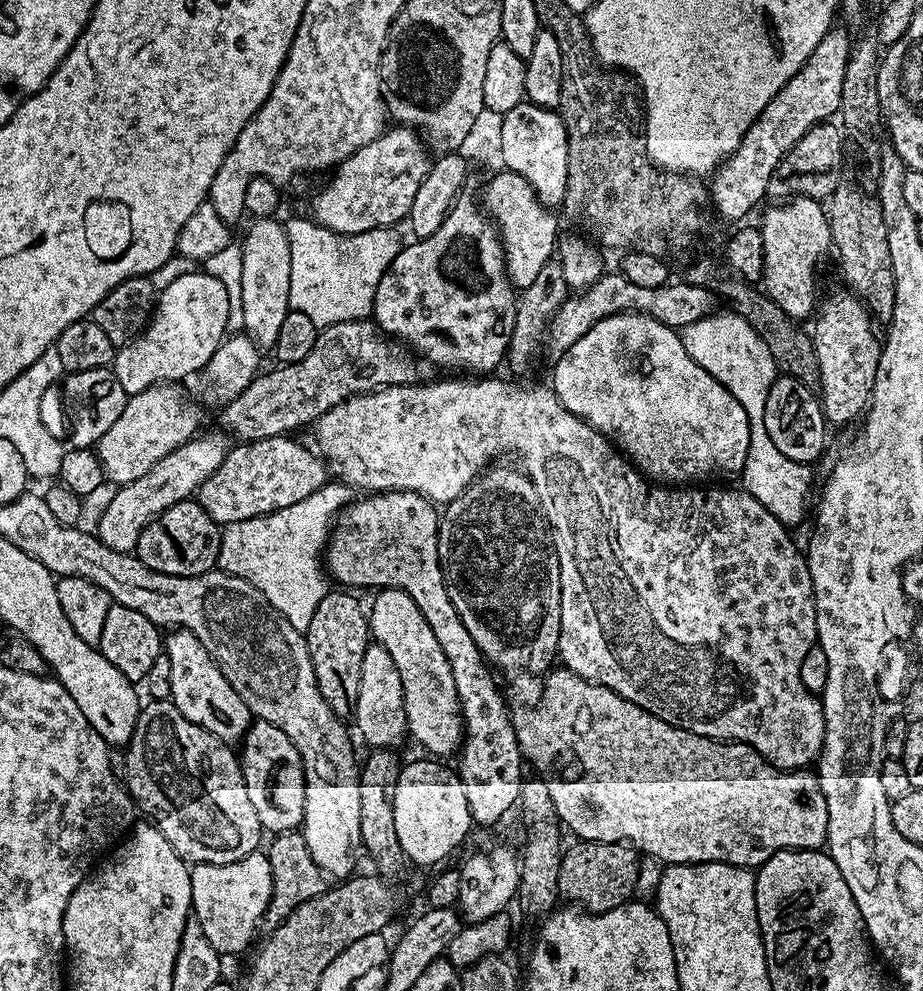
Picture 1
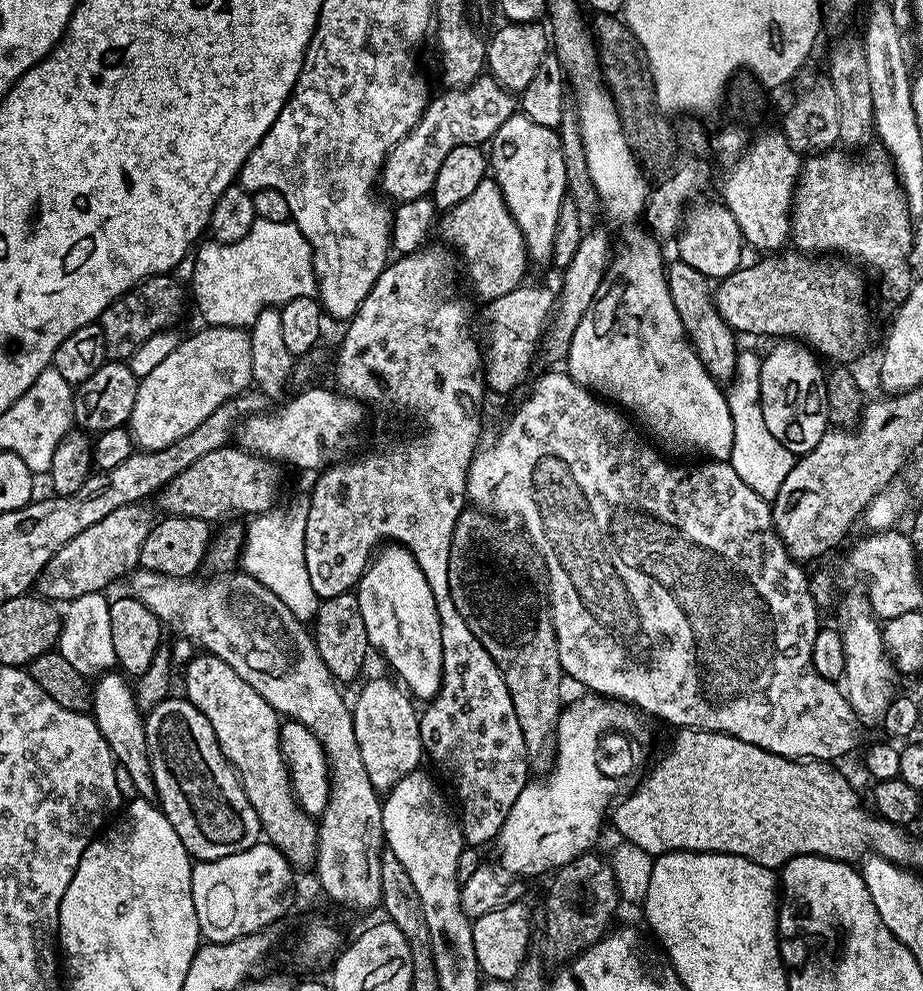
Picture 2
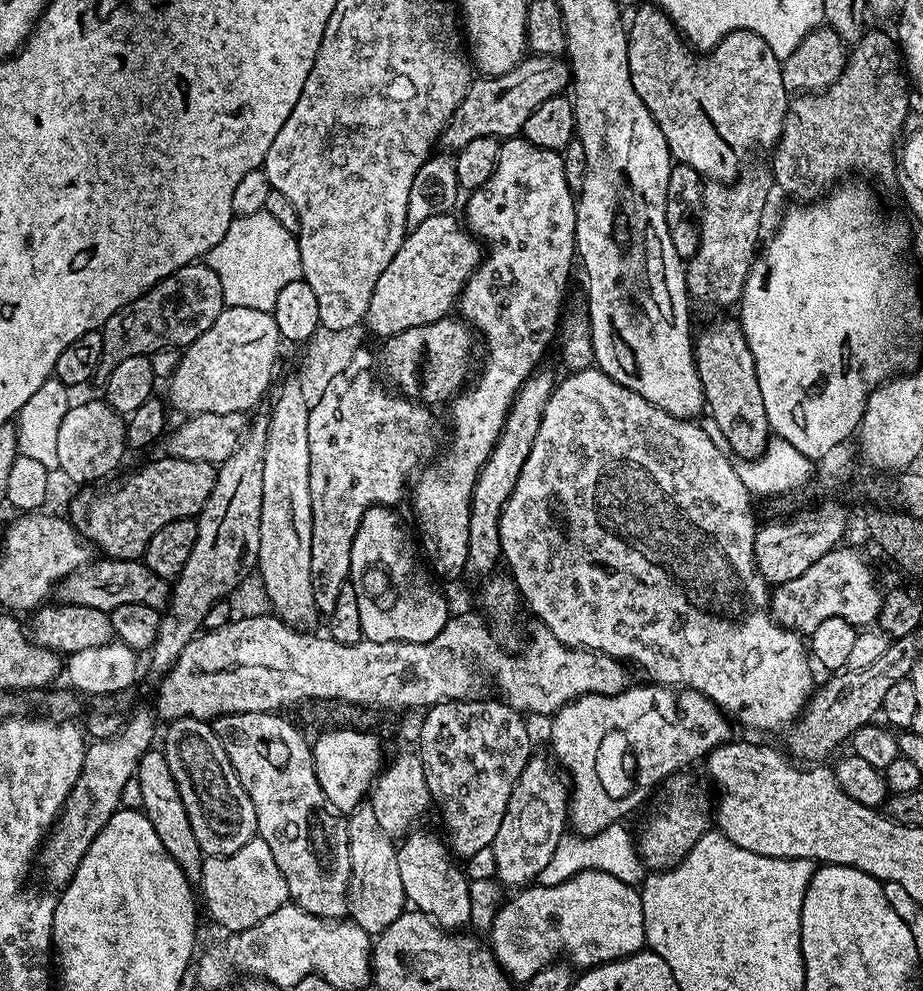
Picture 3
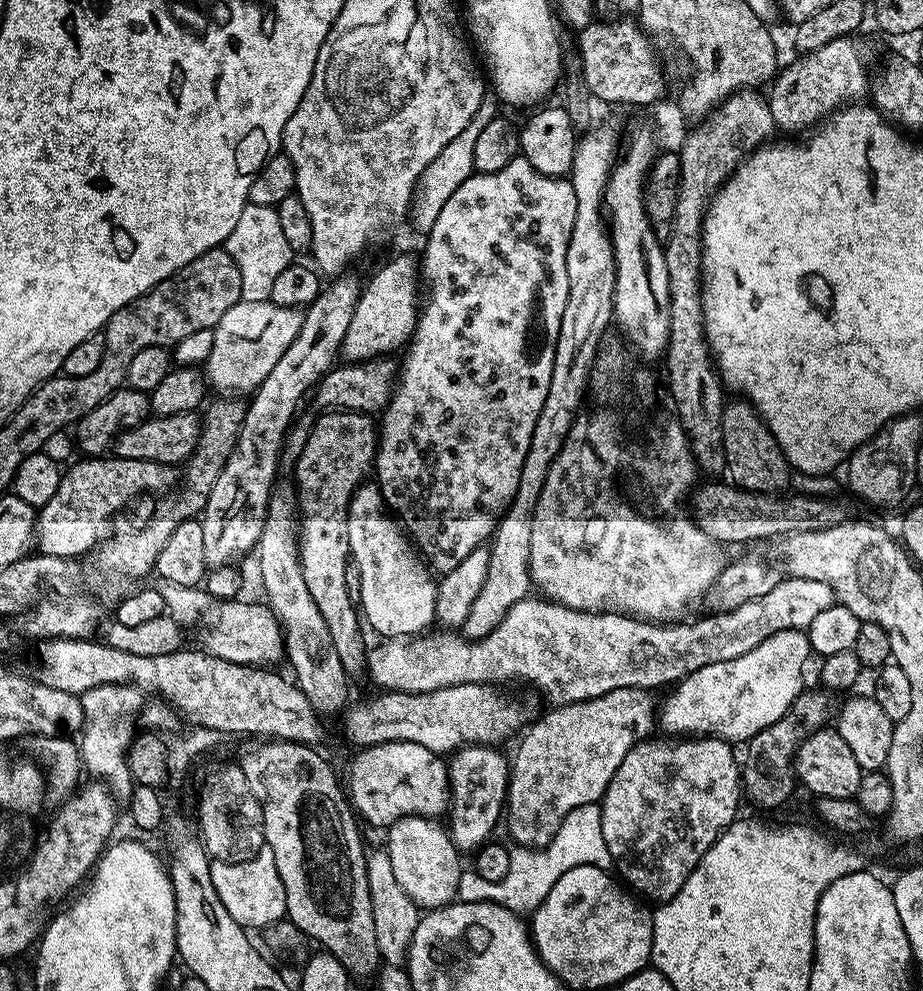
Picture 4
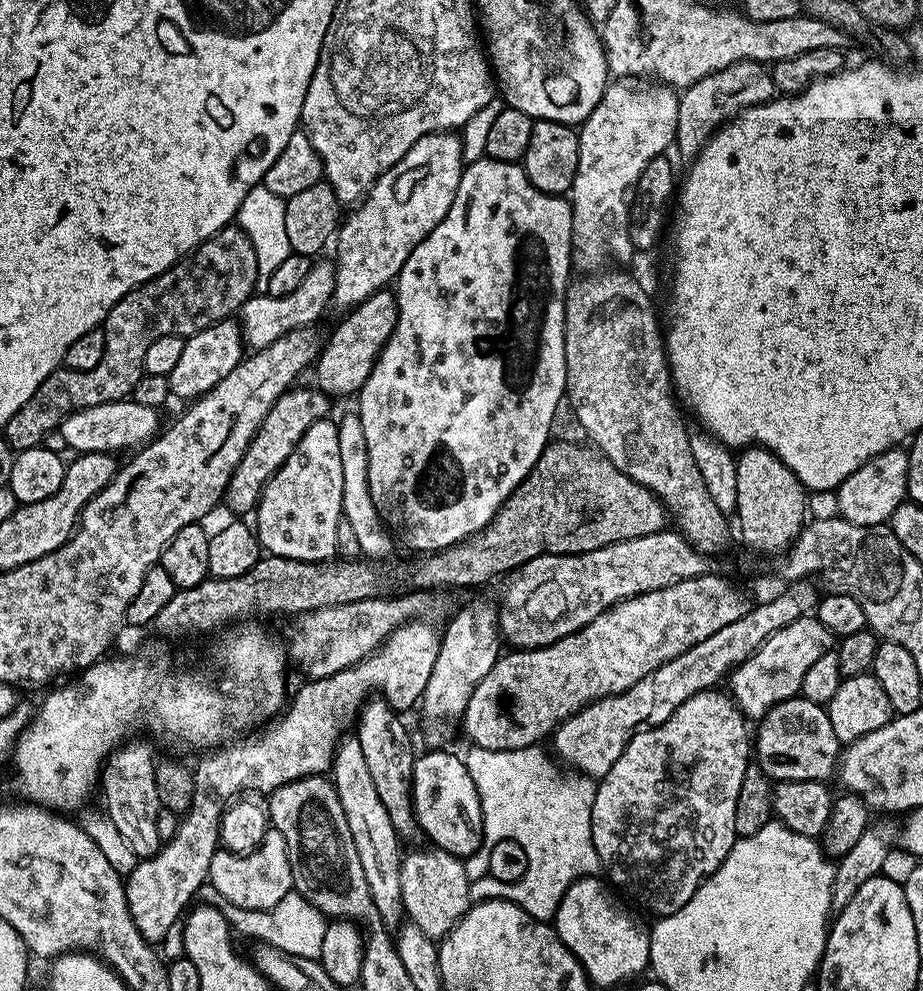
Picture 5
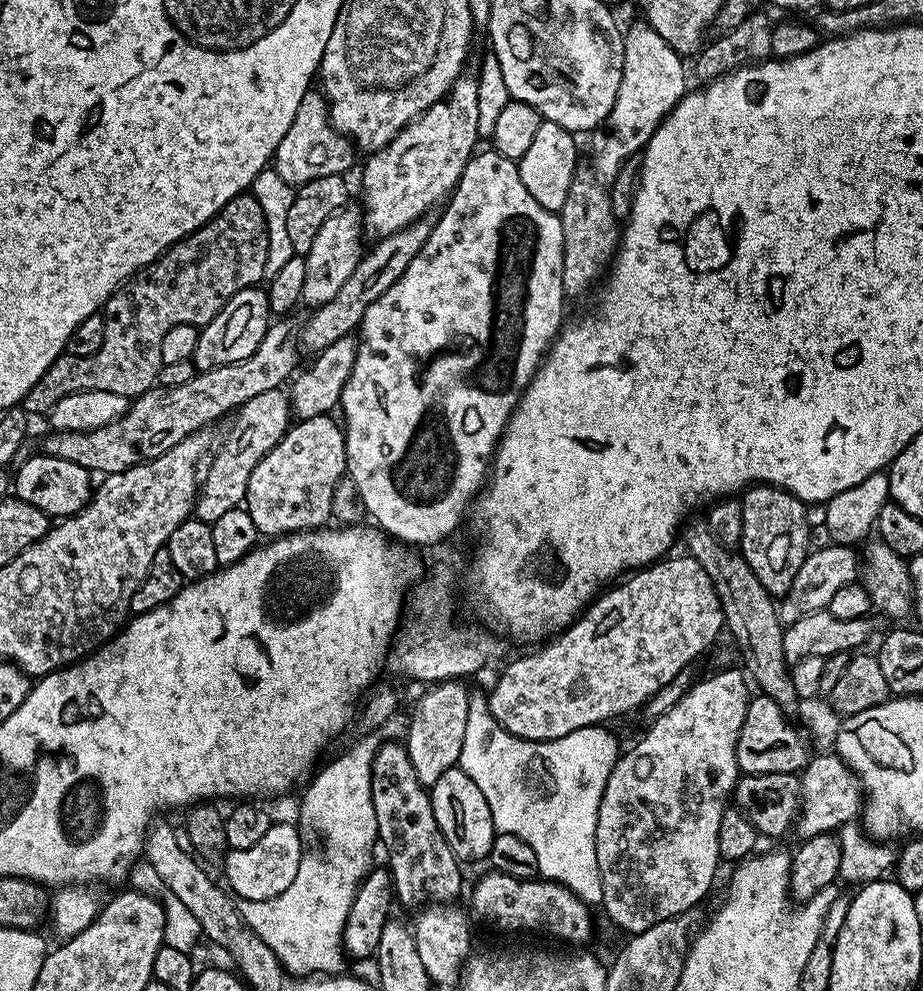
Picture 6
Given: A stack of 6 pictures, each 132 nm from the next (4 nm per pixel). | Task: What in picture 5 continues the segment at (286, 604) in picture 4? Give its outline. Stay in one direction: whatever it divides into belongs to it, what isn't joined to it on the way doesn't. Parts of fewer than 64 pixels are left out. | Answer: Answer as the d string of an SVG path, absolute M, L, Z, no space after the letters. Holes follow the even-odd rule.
M354 734L345 735L336 745L330 779L336 788L338 802L342 802L342 810L354 838L354 850L358 850L358 862L362 862L366 886L370 886L370 898L378 910L380 921L386 926L399 925L405 915L400 869L402 840L396 835L386 807L382 806L382 801L378 798L377 787L370 778L369 767L366 766L365 755L362 754L362 746Z

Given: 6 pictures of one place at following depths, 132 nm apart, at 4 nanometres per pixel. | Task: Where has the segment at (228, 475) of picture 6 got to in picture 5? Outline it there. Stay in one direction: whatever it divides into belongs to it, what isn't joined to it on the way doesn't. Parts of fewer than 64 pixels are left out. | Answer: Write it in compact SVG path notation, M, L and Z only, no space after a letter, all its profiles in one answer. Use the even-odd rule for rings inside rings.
M316 386L300 387L289 388L287 392L280 395L278 402L274 402L274 406L270 406L266 418L260 424L260 429L254 434L250 446L244 452L242 462L238 462L228 483L228 489L224 492L224 500L229 510L234 512L232 514L251 513L255 509L266 482L270 482L270 478L284 465L286 458L290 458L302 434L306 434L306 430L310 430L314 422L325 419L329 415L330 397L325 392L321 392Z

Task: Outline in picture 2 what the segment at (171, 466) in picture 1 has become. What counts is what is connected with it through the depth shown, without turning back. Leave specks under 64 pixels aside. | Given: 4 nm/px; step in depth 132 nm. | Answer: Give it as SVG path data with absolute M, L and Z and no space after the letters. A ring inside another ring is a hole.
M143 503L122 506L114 510L114 514L106 514L102 522L94 522L94 526L86 526L82 534L70 538L40 573L39 595L49 602L67 602L79 595L103 593L107 584L114 583L119 576L127 577L137 571L142 542L146 542L146 534L154 523L154 516L144 507Z

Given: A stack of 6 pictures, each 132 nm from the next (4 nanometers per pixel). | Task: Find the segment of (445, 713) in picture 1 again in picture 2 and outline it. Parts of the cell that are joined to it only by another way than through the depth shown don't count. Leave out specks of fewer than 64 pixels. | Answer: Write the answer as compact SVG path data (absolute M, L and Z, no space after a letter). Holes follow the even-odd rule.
M395 542L381 547L354 591L358 606L362 606L369 645L388 659L389 666L404 679L403 687L417 701L431 702L438 694L444 673L442 638L436 599L416 559Z

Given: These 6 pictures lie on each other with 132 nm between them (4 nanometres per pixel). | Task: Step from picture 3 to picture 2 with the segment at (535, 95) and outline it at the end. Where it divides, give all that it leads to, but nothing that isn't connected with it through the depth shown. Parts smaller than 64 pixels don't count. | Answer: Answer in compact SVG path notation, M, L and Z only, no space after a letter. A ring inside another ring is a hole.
M487 74L480 75L473 84L465 84L463 88L444 90L425 108L410 134L406 134L406 138L402 138L402 142L398 142L398 146L394 146L384 159L378 181L379 191L389 201L394 200L392 202L427 197L434 186L434 178L438 178L442 158L446 158L454 146L487 145L502 122L512 117L517 108L517 97L501 88L495 78Z

